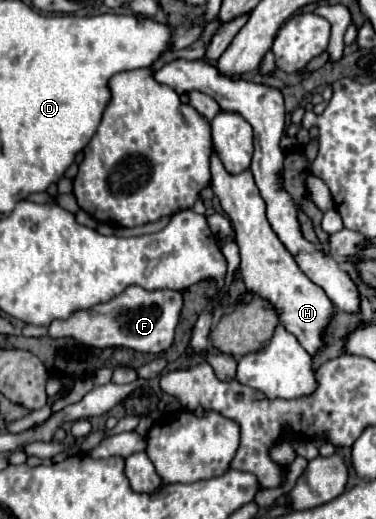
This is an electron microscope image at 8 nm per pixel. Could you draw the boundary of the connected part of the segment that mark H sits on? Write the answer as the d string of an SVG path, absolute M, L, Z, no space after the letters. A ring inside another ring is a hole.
M214 150L210 156L210 172L212 182L210 188L218 196L224 212L228 214L234 232L236 232L236 244L240 248L240 274L246 284L246 288L274 304L274 308L280 314L280 320L284 328L296 336L300 346L310 354L318 354L324 346L324 332L328 330L328 324L336 316L334 304L328 300L324 290L316 286L296 264L296 260L290 256L290 252L284 248L284 244L278 240L278 236L272 232L268 220L266 220L266 204L254 184L254 176L250 170L244 170L242 174L230 174L218 152Z

